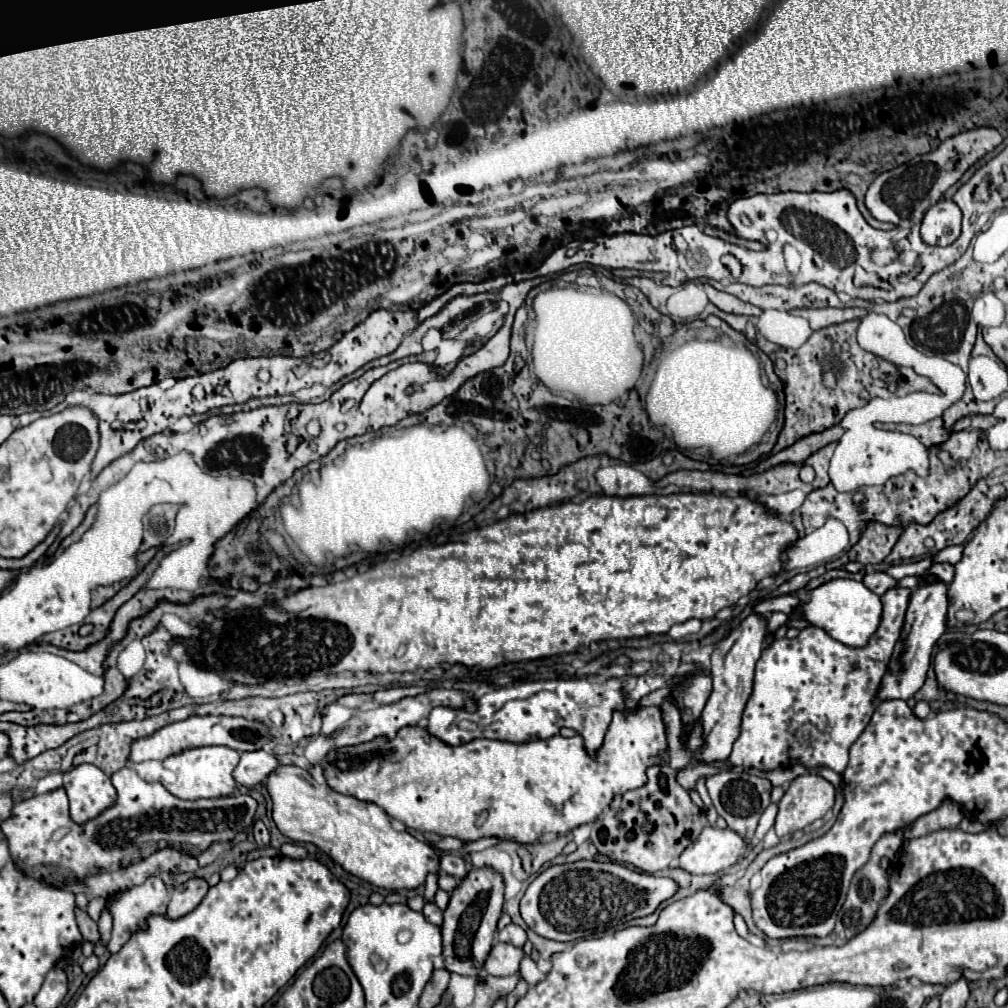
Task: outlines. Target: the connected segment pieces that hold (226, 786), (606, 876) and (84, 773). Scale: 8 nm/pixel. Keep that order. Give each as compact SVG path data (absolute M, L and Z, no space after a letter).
M198 747L182 751L180 755L168 757L162 765L168 771L168 777L160 779L160 783L180 799L202 799L202 797L226 797L238 789L234 779L234 769L240 763L240 753L228 747Z
M576 861L542 871L526 889L520 913L526 925L552 941L578 941L602 937L610 929L638 917L652 915L664 901L674 897L678 883L670 877L638 873L618 863Z
M78 765L64 773L64 789L70 799L70 815L76 823L100 815L116 799L110 777L94 765Z

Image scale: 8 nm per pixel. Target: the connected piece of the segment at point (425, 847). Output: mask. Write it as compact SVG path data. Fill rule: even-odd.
M282 765L282 767L274 769L270 773L270 777L266 779L266 787L274 801L272 819L288 839L318 845L336 863L340 863L348 873L352 873L376 887L388 889L388 891L402 891L402 889L410 891L410 889L422 887L426 883L428 873L436 873L436 875L440 873L440 853L434 847L430 847L428 843L412 837L408 831L404 831L404 833L394 831L388 823L388 815L378 805L358 801L356 797L340 795L340 793L328 789L326 783L318 785L308 771L294 767L294 765L290 765L290 767Z

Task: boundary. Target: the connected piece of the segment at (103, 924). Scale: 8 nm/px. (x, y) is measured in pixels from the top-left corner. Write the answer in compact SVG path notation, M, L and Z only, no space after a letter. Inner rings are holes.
M104 907L104 911L100 913L98 927L100 927L102 941L104 941L104 943L108 943L108 941L110 941L110 929L112 929L112 915L110 915L110 909L108 909L108 907Z

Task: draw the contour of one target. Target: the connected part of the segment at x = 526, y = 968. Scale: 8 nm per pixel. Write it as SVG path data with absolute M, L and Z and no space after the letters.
M524 957L524 961L520 963L520 973L522 973L522 979L528 983L528 985L536 985L540 981L544 981L544 973L538 971L536 963L530 959L530 957Z

